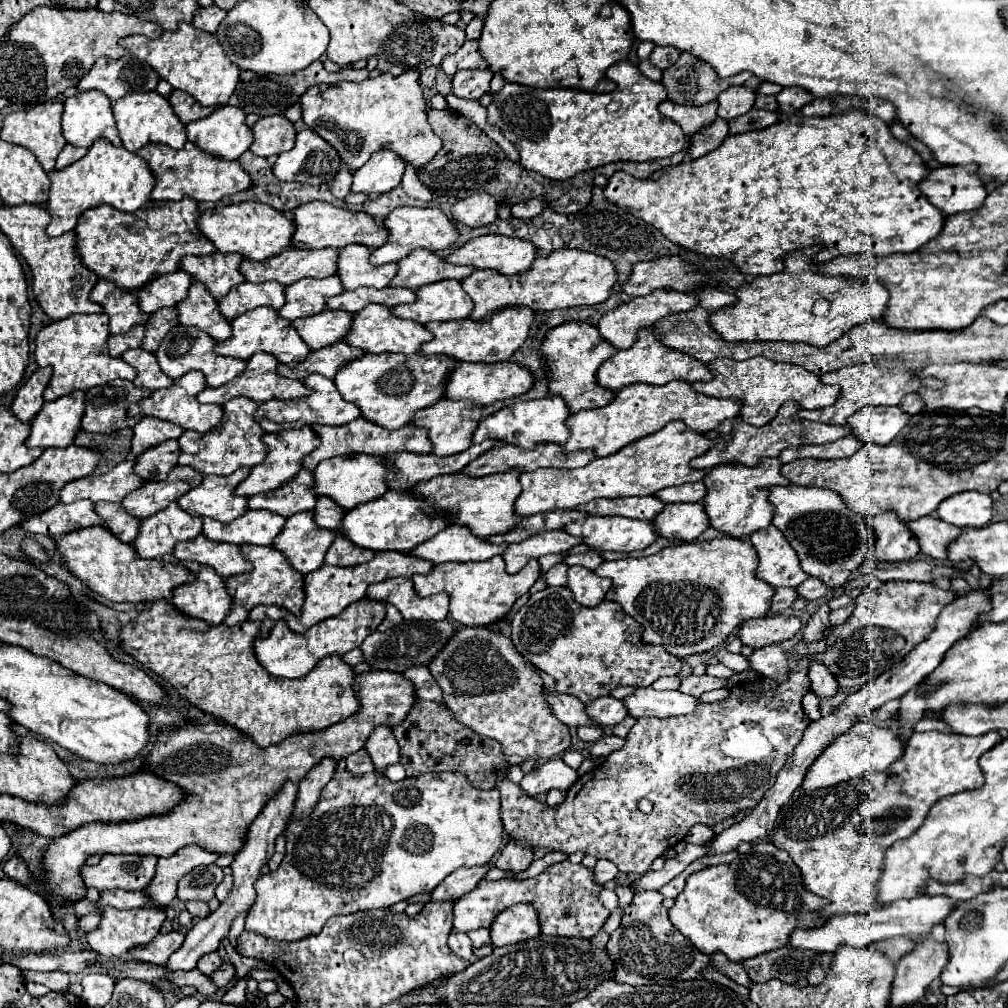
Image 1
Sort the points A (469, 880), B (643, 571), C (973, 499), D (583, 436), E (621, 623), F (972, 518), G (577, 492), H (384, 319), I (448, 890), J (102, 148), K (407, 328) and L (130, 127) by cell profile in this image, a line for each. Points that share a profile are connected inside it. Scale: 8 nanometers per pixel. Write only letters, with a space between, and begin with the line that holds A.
A I
B
C F
D
E
G
H K
J
L

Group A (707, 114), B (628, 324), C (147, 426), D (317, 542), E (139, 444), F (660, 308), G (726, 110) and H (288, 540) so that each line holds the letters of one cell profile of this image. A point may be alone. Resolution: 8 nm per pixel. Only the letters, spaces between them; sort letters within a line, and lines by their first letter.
A
B F
C E
D H
G

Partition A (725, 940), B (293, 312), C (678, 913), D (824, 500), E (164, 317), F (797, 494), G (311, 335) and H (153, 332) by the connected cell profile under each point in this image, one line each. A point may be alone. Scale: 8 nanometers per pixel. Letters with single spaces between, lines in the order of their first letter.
A C
B
D F
E H
G

